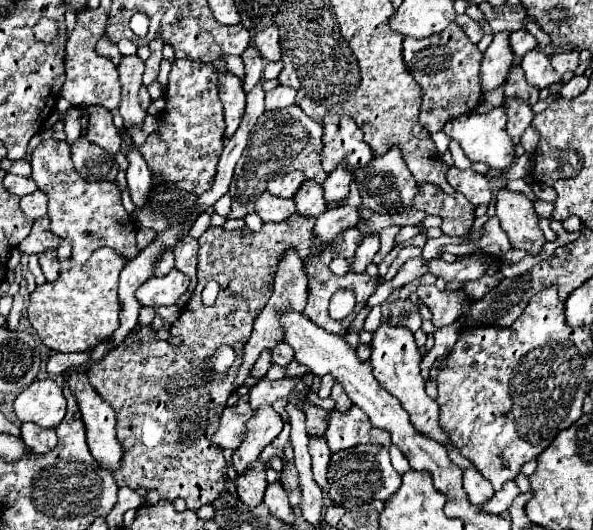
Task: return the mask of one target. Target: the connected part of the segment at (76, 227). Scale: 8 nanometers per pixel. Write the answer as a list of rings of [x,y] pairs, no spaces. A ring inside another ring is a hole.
[[[47,138],[33,150],[33,174],[39,190],[49,198],[51,232],[59,238],[75,240],[75,260],[87,262],[97,248],[109,246],[127,258],[135,258],[139,248],[135,244],[135,226],[129,212],[121,204],[117,182],[85,182],[73,168],[69,144]]]

